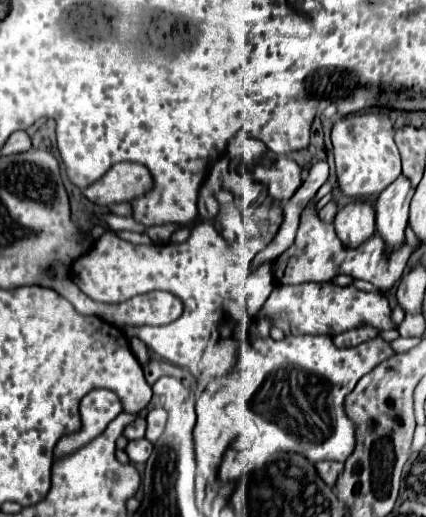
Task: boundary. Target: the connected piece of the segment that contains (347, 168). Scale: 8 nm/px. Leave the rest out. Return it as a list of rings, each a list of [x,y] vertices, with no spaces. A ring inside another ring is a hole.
[[[384,113],[350,114],[334,123],[332,145],[340,189],[350,197],[380,195],[400,173],[400,153],[394,143],[394,127]]]

